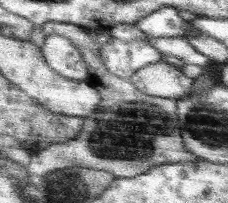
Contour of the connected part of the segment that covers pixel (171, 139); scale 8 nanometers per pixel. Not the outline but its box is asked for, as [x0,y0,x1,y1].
[25,22,204,178]

